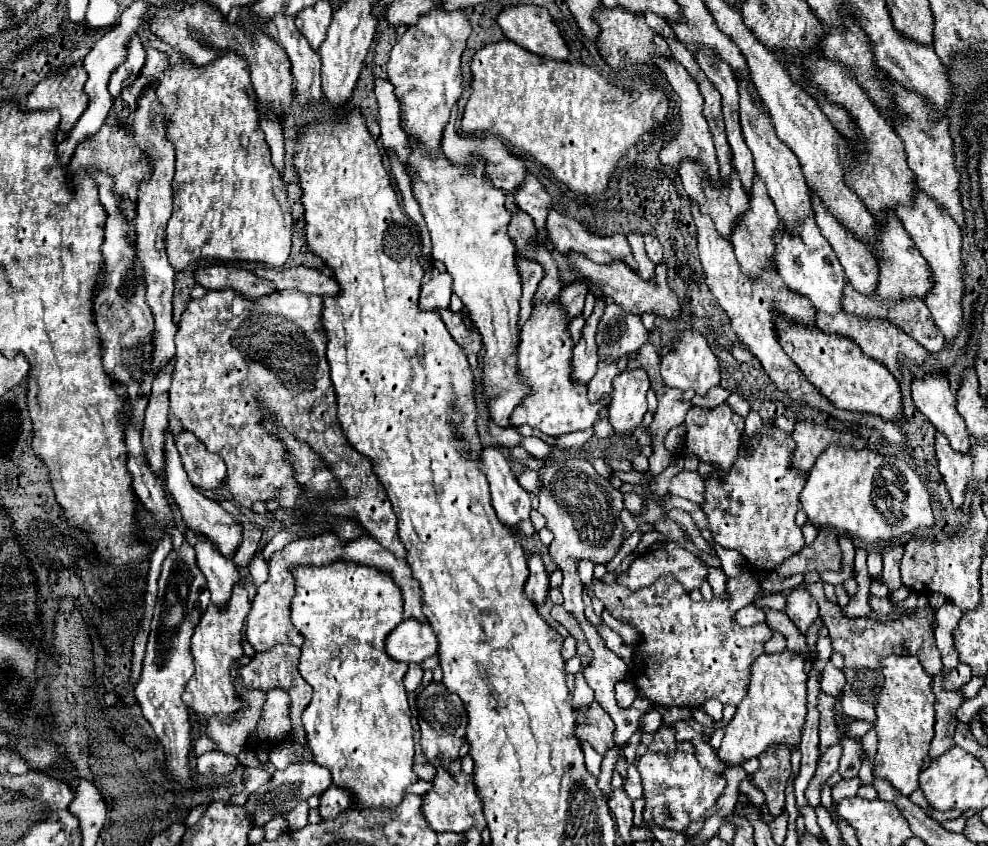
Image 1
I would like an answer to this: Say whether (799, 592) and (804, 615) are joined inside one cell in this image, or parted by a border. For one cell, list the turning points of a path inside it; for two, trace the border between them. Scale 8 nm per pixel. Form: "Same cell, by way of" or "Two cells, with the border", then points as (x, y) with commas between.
Same cell, by way of (800, 604)

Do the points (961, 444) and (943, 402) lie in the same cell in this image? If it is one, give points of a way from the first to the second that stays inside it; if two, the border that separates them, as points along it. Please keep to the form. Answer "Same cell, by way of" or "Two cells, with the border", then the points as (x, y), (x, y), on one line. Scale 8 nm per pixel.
Same cell, by way of (950, 425)

